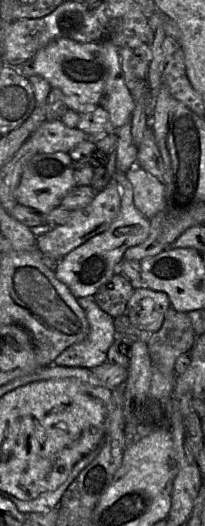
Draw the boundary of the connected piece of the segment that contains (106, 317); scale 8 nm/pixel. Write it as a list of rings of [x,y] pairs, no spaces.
[[[93,297],[77,301],[86,314],[89,334],[82,342],[66,348],[52,365],[91,370],[107,361],[108,350],[116,338],[114,318],[100,309]]]

